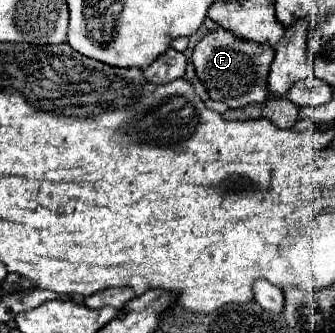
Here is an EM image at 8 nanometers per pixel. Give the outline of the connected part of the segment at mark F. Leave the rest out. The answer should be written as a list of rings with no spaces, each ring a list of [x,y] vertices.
[[[223,27],[207,33],[193,51],[193,65],[199,81],[205,85],[213,101],[223,101],[227,107],[245,107],[251,103],[263,103],[267,93],[267,73],[273,61],[273,49],[269,45],[251,45],[251,41],[235,41]]]

